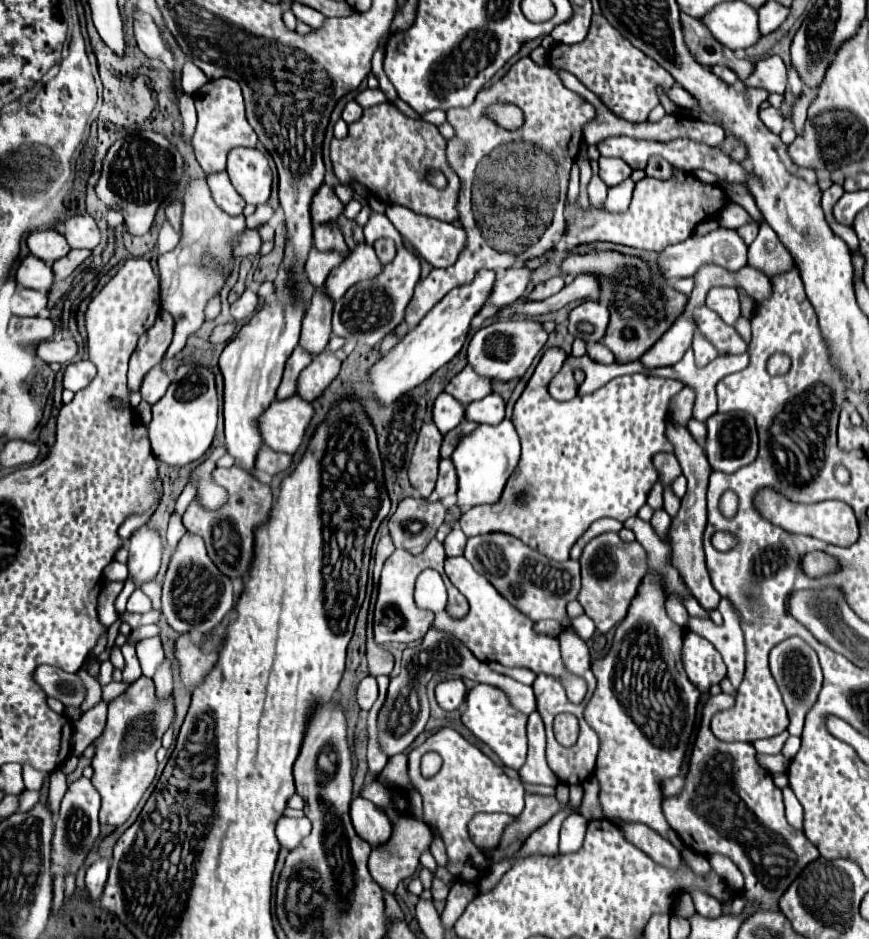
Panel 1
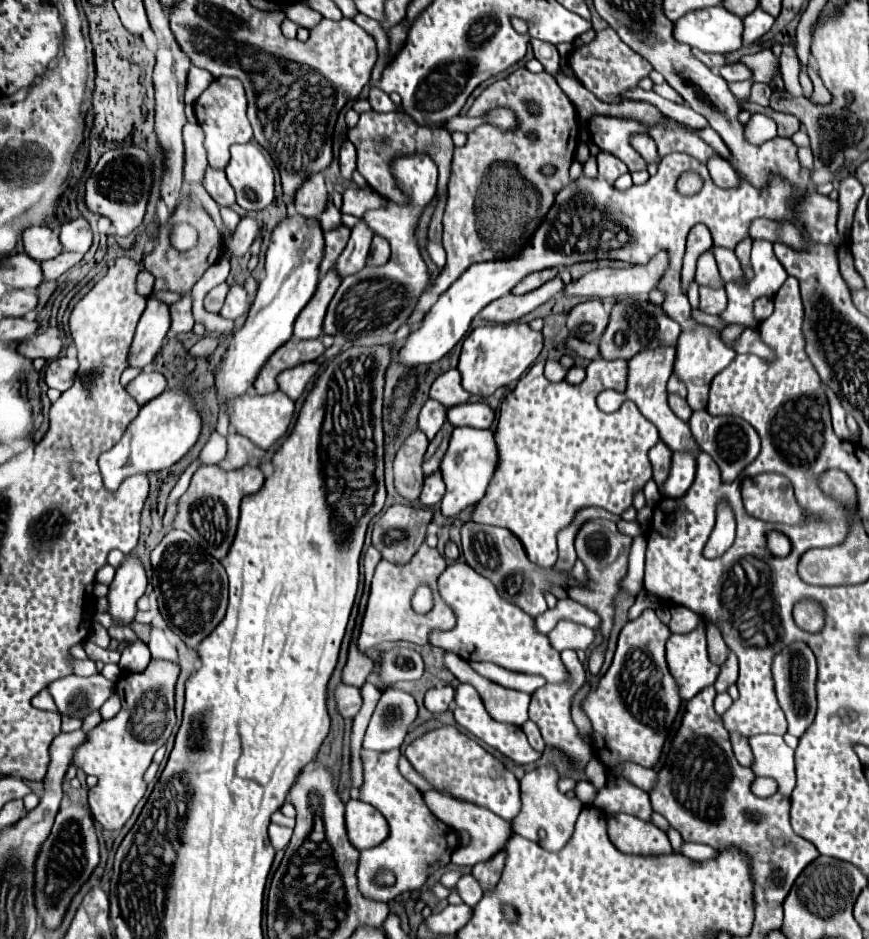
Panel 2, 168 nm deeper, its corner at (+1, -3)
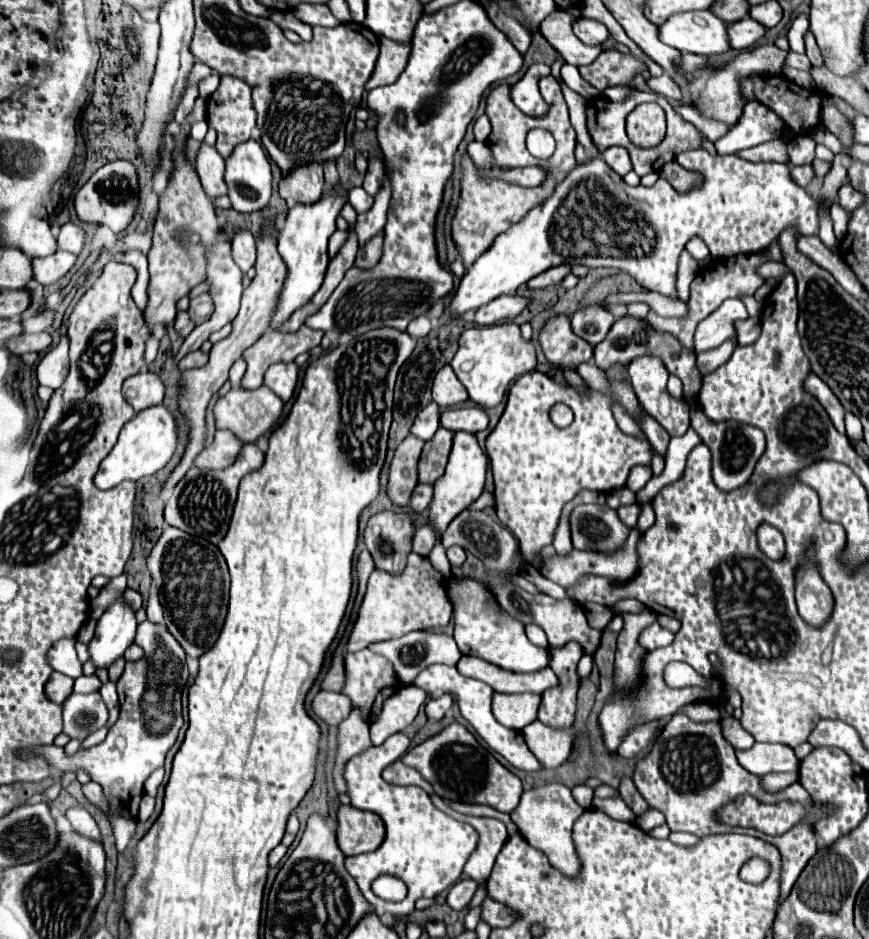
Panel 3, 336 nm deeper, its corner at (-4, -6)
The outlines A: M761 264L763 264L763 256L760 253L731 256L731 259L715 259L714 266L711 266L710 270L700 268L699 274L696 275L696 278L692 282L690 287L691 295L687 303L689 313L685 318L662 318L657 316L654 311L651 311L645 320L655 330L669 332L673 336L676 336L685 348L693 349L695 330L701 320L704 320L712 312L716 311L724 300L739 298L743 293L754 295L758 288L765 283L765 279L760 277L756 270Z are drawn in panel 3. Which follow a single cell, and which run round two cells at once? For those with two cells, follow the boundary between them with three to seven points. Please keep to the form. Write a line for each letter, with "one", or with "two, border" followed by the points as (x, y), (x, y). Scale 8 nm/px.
A: one

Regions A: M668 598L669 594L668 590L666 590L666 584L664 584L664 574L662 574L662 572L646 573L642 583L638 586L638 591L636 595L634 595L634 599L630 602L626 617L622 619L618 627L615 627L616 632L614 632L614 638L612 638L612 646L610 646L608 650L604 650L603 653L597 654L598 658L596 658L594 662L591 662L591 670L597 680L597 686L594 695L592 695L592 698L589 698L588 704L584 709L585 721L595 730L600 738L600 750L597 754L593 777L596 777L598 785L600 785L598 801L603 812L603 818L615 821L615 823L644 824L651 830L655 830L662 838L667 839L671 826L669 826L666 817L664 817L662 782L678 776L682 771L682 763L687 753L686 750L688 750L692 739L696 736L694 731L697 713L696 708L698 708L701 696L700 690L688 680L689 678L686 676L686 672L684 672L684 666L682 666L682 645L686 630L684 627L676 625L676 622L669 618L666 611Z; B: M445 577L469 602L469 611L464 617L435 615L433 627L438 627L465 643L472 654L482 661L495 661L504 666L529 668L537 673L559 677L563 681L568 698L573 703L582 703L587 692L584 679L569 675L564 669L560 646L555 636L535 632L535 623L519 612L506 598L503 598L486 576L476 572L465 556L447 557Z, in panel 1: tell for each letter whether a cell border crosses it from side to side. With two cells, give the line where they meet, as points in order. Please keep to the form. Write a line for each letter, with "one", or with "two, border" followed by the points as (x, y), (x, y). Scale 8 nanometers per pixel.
A: one
B: one

